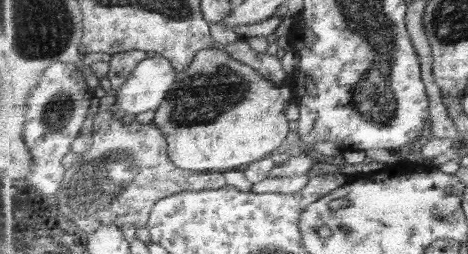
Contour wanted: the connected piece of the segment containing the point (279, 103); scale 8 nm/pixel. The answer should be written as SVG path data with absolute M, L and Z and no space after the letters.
M220 48L201 50L189 68L178 73L176 84L163 105L156 110L154 124L165 132L169 156L183 170L201 173L225 172L244 169L255 160L263 160L285 143L289 136L289 118L285 105L294 100L290 84L282 86L265 78L260 71L233 58Z

